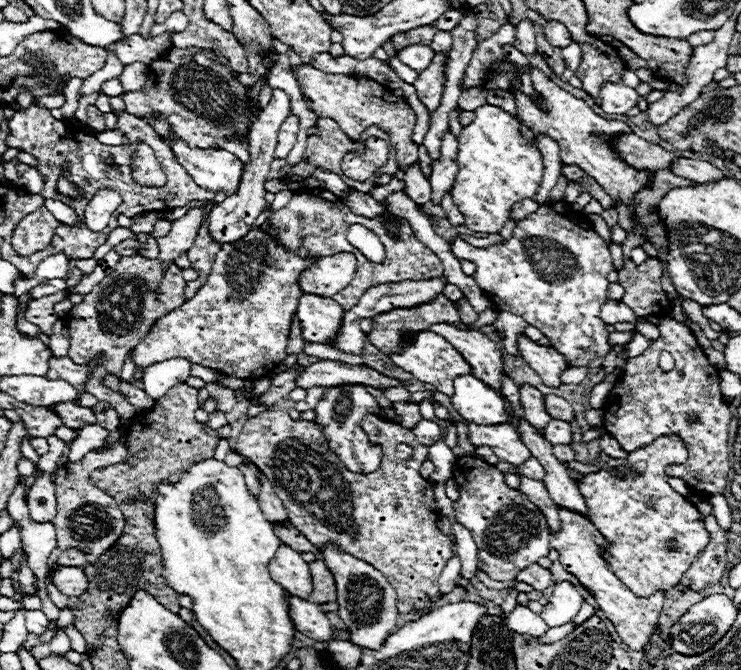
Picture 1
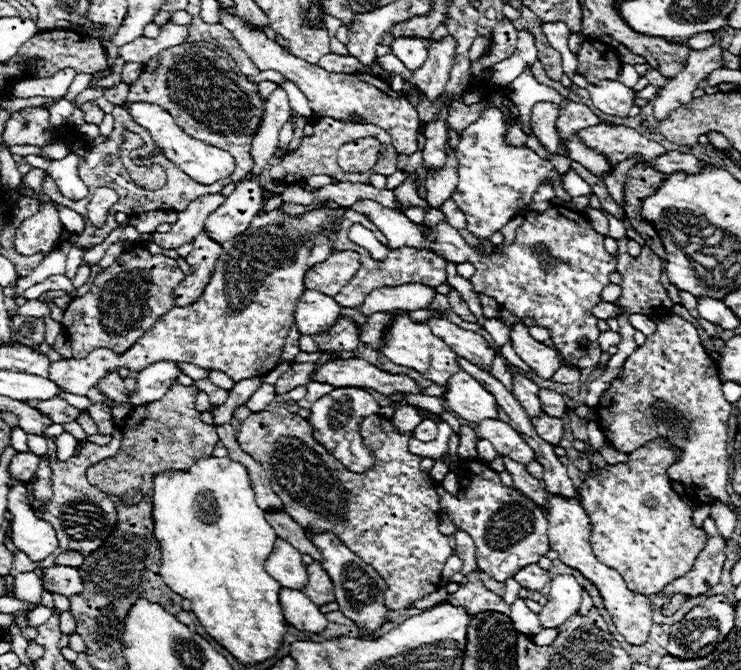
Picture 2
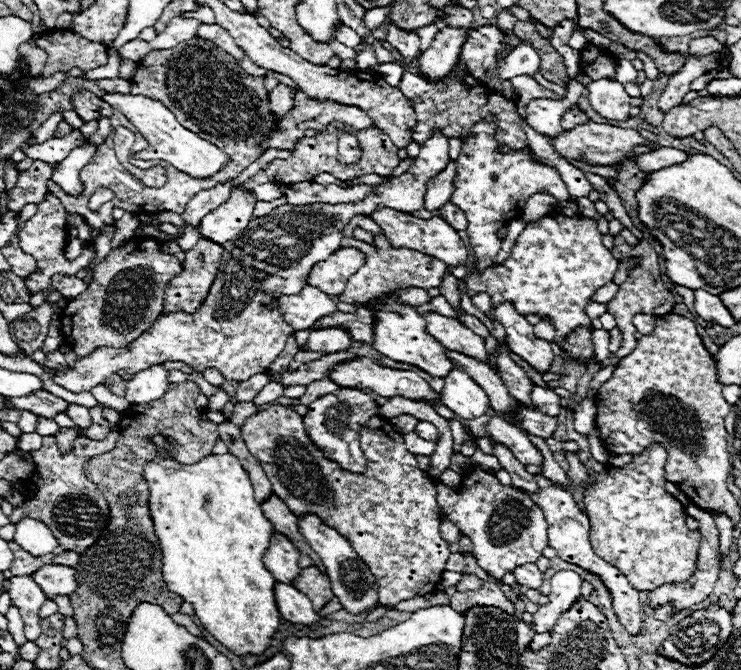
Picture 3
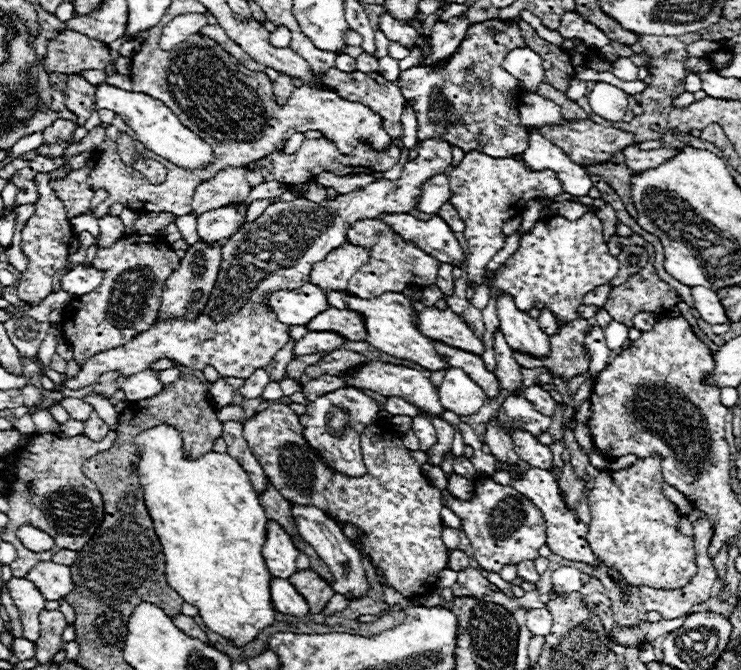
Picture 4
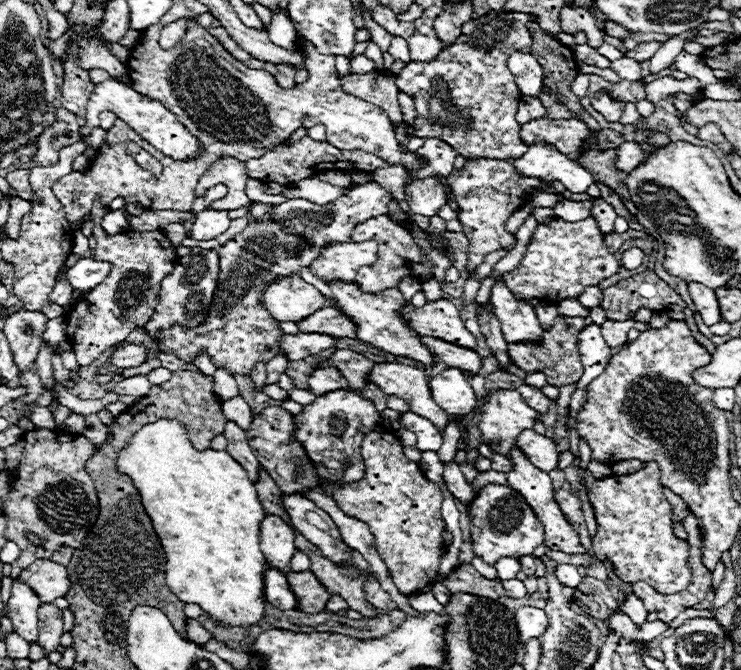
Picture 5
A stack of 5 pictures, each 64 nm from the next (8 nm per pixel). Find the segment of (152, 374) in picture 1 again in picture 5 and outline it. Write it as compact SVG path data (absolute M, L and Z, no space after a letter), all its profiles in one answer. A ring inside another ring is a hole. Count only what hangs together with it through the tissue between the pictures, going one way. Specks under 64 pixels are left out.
M132 376L132 378L124 378L120 380L112 392L120 394L120 396L146 396L150 392L152 384L148 382L146 376Z

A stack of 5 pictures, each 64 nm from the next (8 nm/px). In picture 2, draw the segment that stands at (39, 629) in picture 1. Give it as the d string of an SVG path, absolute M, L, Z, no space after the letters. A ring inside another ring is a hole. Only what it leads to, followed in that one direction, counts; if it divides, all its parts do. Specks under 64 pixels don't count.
M38 606L32 614L28 614L28 620L30 620L32 626L40 626L40 622L44 622L46 618L50 618L52 612L54 612L54 610L48 608L48 606Z

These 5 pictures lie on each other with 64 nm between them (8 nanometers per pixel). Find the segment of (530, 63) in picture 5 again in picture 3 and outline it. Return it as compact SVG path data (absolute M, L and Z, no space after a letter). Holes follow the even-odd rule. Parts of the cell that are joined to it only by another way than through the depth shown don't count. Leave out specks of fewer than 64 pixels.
M522 42L522 46L516 46L504 60L500 60L498 70L502 78L534 76L536 72L540 72L540 56L530 44Z

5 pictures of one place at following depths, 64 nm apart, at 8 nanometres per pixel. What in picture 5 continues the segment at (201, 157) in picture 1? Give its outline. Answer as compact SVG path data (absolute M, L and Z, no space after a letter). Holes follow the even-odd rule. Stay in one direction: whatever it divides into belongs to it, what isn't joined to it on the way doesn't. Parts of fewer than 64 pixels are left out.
M116 78L96 84L96 88L90 96L90 102L86 106L86 126L90 126L90 128L100 126L100 112L104 112L104 110L114 112L120 120L128 122L142 138L146 138L152 146L156 146L156 150L162 150L164 154L170 154L174 158L190 158L200 152L198 140L174 118L174 114L170 114L170 110L166 110L160 102L150 102L148 98L142 98L128 84L124 84Z

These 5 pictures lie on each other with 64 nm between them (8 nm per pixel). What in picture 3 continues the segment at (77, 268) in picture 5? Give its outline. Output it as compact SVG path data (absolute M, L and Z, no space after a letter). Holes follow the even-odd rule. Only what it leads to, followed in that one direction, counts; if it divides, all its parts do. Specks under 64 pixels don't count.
M56 274L52 278L52 288L58 288L62 292L62 296L66 296L68 300L80 296L82 292L88 290L90 284L86 284L86 280L80 280L76 274L68 276L68 274Z

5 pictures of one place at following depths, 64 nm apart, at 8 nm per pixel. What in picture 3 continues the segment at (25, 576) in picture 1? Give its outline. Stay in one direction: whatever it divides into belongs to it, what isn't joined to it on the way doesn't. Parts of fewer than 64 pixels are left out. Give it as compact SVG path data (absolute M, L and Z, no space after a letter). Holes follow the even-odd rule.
M10 578L8 584L8 594L14 602L14 606L18 606L20 616L24 620L24 632L26 632L26 640L34 642L40 636L40 622L38 622L38 612L40 606L44 604L46 596L42 594L42 590L38 588L38 584L32 582L32 578Z

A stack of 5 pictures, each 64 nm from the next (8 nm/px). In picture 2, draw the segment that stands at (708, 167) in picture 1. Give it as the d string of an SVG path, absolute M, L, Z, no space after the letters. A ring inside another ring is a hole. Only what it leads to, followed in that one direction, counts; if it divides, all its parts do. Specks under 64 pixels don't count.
M670 150L670 152L658 156L656 160L652 160L650 164L646 164L646 166L652 166L652 168L666 172L666 174L670 174L674 170L686 170L688 174L694 174L694 170L698 170L700 162L692 154L682 154L682 152Z

